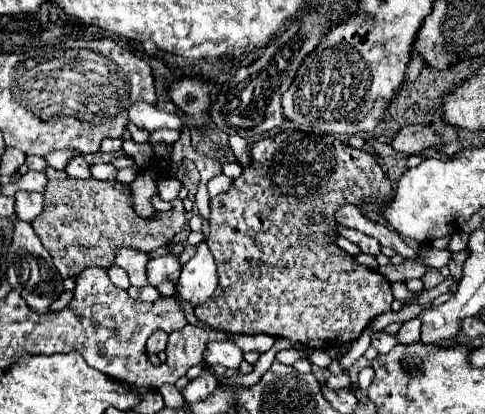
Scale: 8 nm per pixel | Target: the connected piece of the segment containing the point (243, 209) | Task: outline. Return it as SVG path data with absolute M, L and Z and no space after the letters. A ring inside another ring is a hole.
M285 130L279 132L273 138L265 138L259 140L251 146L251 162L243 166L243 172L237 180L233 180L231 188L215 198L211 198L211 232L207 238L209 250L215 256L215 264L217 264L217 274L219 274L219 286L215 290L215 294L199 304L195 308L195 314L199 320L207 322L209 326L217 328L217 330L227 330L227 332L239 332L239 334L267 334L273 338L285 338L293 344L303 344L307 348L313 350L329 350L329 348L337 348L343 344L353 342L355 338L359 338L359 334L371 324L373 318L377 318L383 312L391 310L391 302L393 302L393 294L389 288L389 282L375 270L361 266L351 254L347 254L345 250L341 250L333 238L337 238L337 218L335 212L339 210L339 206L345 204L355 204L355 206L383 206L391 200L393 188L391 182L385 178L381 166L377 164L375 156L365 152L365 150L355 150L349 144L337 140L335 136L319 136L319 134L307 134L301 130Z

